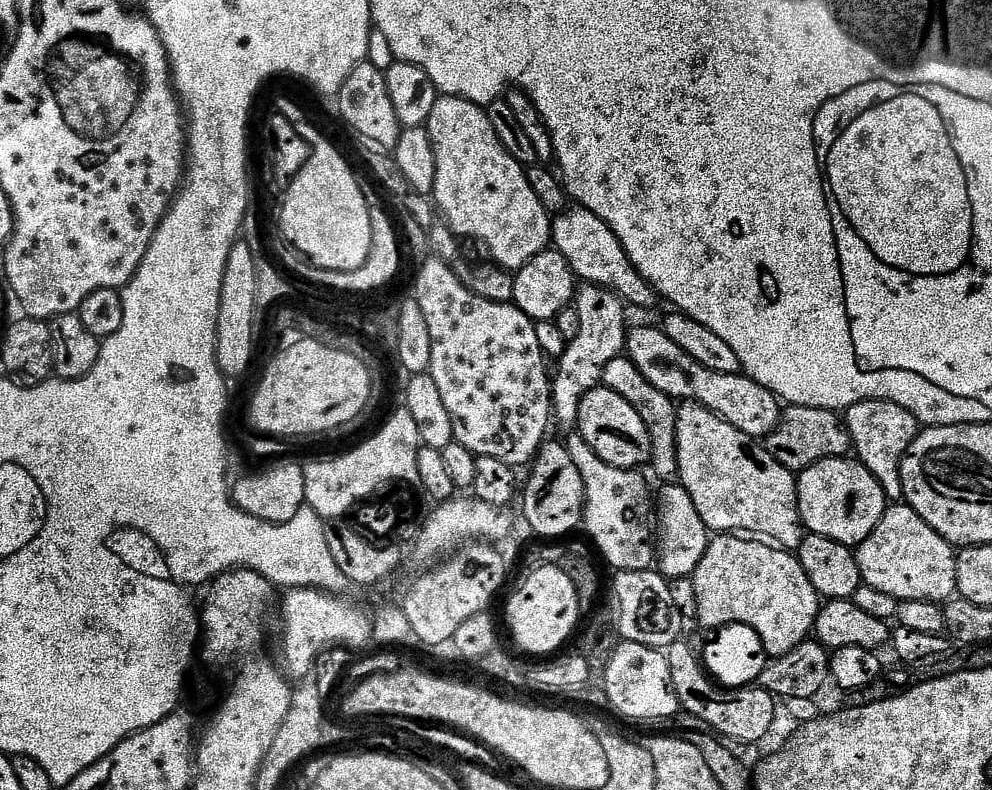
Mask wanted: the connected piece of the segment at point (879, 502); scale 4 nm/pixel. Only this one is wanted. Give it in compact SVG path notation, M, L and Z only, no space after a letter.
M835 456L803 469L796 478L800 521L811 535L834 538L855 549L884 517L884 488L859 459Z

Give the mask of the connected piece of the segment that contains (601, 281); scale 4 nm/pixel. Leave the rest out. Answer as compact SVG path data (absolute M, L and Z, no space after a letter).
M572 206L569 212L562 213L560 217L557 215L552 221L551 243L555 251L566 258L573 273L581 281L612 289L625 305L652 304L658 300L657 293L637 274L612 227L602 222L602 218L598 218L598 214L589 208Z

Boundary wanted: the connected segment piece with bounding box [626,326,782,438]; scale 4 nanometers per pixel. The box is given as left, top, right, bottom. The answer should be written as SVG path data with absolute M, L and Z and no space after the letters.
M663 327L656 328L636 328L627 333L626 336L626 355L632 360L639 370L646 377L652 386L669 394L675 393L675 388L680 392L693 392L695 399L711 409L712 412L720 416L723 420L728 420L738 430L742 430L747 436L753 438L766 438L771 432L780 425L782 415L781 401L770 390L766 390L758 382L754 382L748 376L740 372L715 372L706 366L702 366L682 346L678 346L671 340Z

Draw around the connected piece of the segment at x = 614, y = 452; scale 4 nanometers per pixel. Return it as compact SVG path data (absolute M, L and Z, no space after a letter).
M592 386L580 400L580 432L596 451L595 457L611 468L635 468L647 465L652 458L652 439L638 410L622 394L603 386Z

